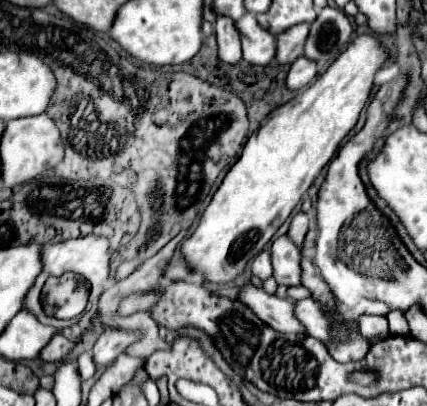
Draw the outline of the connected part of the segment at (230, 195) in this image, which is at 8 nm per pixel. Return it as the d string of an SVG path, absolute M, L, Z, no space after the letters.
M357 36L325 74L261 122L261 128L249 136L239 160L213 194L195 232L181 244L181 256L193 272L217 284L231 282L245 272L249 260L287 222L313 180L337 154L341 140L357 124L373 76L385 58L387 52L375 36Z

